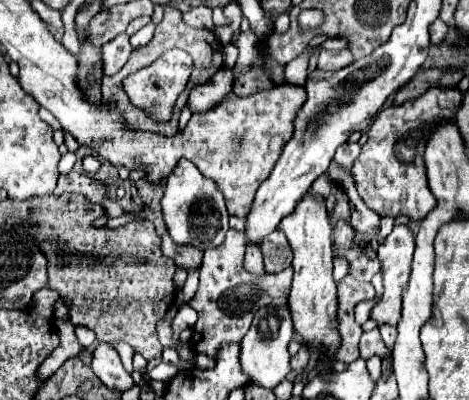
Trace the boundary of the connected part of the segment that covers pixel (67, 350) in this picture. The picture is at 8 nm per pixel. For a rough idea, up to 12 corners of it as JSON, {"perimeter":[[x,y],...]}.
{"perimeter":[[71,321],[57,327],[61,345],[41,363],[37,377],[51,377],[79,355]]}

